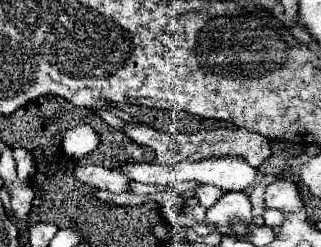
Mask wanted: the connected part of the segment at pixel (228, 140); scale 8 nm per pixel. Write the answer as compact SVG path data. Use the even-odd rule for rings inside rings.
M220 128L188 134L188 142L202 142L202 160L238 156L258 168L270 156L270 142L244 128Z

